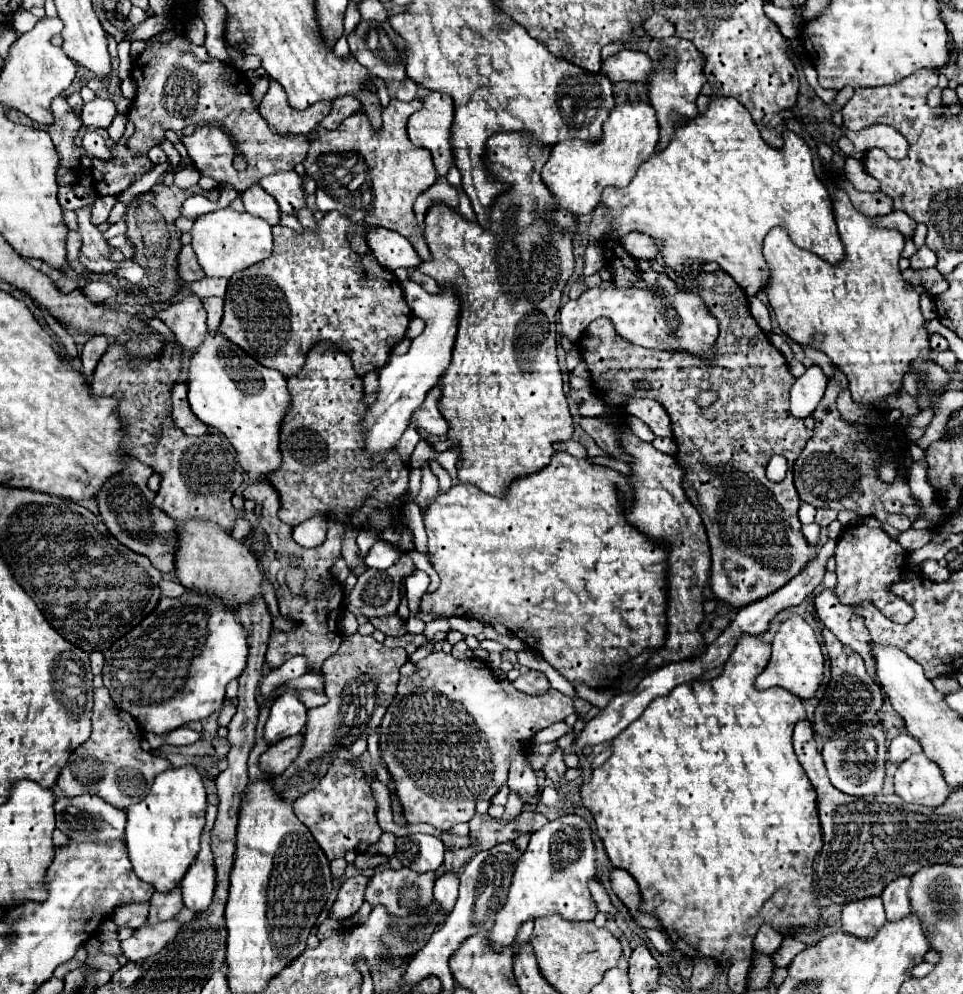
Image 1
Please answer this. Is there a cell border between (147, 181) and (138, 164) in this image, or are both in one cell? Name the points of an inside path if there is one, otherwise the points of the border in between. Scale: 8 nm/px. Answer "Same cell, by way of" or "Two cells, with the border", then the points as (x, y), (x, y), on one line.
Two cells, with the border (117, 197), (122, 192), (125, 192), (127, 187), (130, 187), (136, 180), (139, 180), (147, 171), (151, 171), (154, 164)

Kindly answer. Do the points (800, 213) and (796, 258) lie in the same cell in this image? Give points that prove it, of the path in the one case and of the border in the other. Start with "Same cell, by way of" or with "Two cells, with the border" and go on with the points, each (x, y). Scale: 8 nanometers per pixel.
Two cells, with the border (767, 285), (769, 270), (762, 254), (762, 246), (767, 233), (776, 226), (784, 227), (797, 247), (808, 249), (829, 263), (836, 263)

